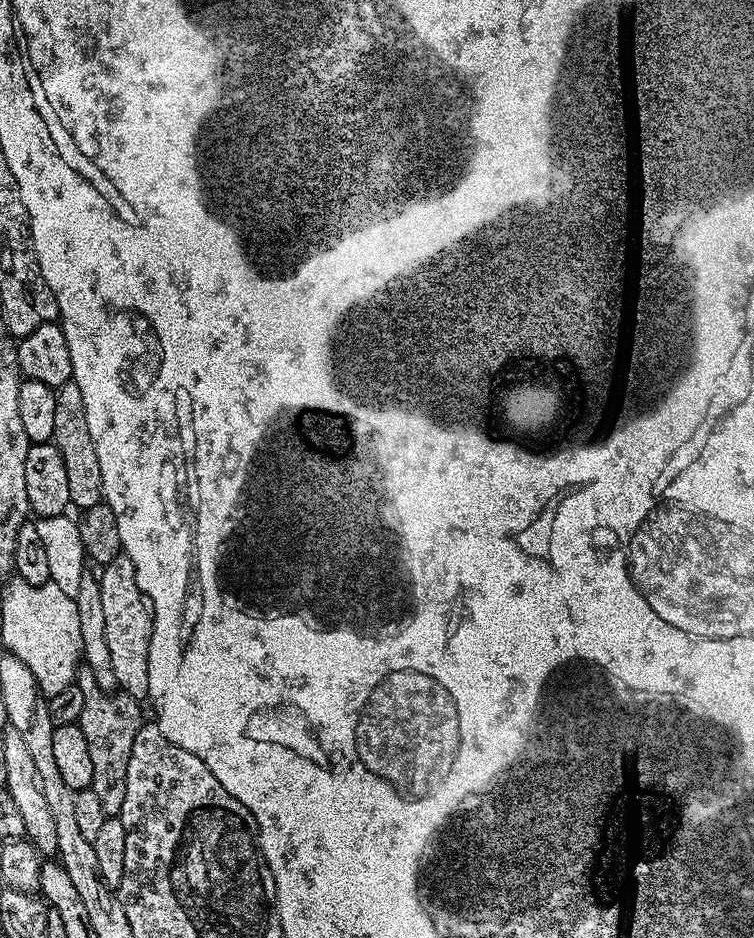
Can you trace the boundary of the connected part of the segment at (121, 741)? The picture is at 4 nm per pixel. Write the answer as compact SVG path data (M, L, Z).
M79 673L78 683L84 695L82 714L78 721L82 734L90 746L90 763L94 765L92 792L98 794L105 817L119 817L122 802L126 802L126 766L130 766L130 746L134 746L134 734L142 723L137 697L109 694L98 686L92 673Z

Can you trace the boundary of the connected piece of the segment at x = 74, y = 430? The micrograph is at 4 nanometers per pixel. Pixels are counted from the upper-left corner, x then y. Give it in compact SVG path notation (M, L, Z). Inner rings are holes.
M71 382L56 389L54 398L54 434L51 443L62 454L66 465L66 479L70 486L71 507L83 510L98 506L104 499L102 470L98 470L98 454L94 454L94 438L90 438L90 426L86 426L86 406L82 406L82 390Z

